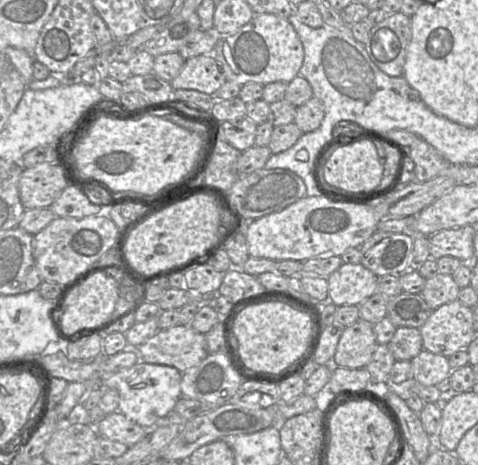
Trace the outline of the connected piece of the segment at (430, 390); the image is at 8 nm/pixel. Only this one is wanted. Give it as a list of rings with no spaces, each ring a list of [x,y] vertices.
[[[408,379],[399,384],[388,380],[388,388],[398,395],[415,413],[420,413],[428,403],[447,402],[449,398],[458,394],[452,391],[441,393],[436,386],[425,386],[416,380]]]

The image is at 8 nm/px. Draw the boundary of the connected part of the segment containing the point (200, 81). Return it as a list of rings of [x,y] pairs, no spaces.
[[[199,55],[187,59],[179,75],[170,84],[174,90],[190,89],[212,95],[226,81],[213,55]]]

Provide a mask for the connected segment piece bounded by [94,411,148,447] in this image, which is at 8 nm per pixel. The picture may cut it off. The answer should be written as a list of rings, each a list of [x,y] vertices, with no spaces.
[[[120,411],[105,415],[94,426],[98,435],[131,447],[143,440],[148,430],[127,418]]]

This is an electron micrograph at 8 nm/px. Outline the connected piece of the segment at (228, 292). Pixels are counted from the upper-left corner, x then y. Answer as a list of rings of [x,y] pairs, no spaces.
[[[228,270],[224,273],[223,281],[218,289],[218,294],[226,296],[234,301],[262,295],[268,292],[261,285],[258,278],[244,271]]]

